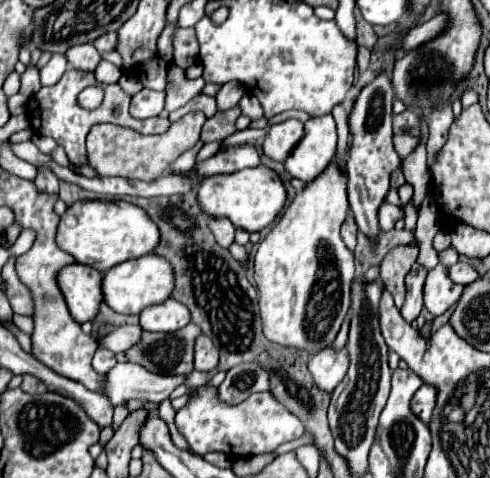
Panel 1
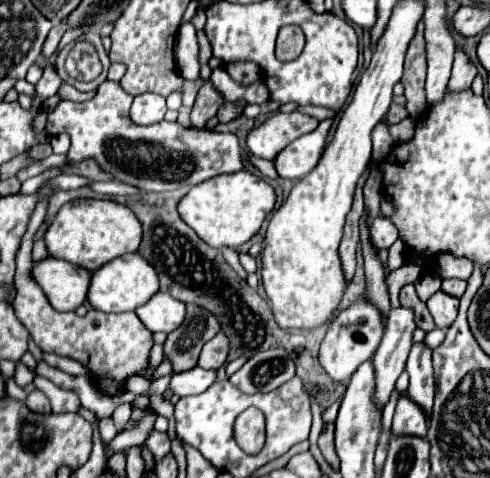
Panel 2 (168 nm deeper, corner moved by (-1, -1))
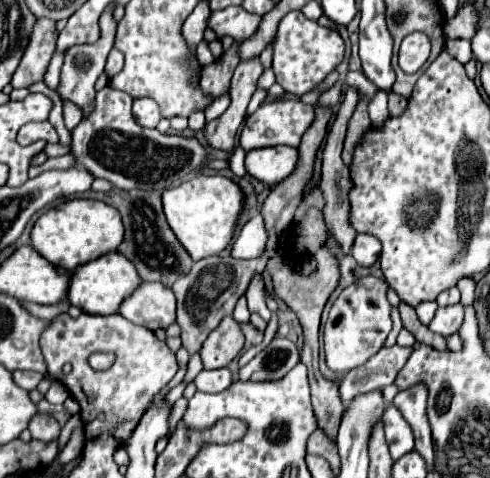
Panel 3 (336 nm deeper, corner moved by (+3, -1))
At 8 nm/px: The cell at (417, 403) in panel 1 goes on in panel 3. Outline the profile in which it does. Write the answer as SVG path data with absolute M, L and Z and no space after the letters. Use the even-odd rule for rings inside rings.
M393 404L385 410L383 424L385 424L385 440L389 444L389 454L395 462L403 454L409 454L413 450L413 432L407 420L401 416L401 412Z

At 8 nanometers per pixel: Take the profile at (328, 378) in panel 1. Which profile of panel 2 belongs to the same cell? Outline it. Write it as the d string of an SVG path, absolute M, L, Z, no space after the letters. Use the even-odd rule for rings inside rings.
M359 298L347 310L339 312L339 316L331 322L325 340L321 342L319 364L335 382L347 382L355 372L355 368L375 354L381 336L383 336L383 318L379 310L369 302L365 302L363 298Z

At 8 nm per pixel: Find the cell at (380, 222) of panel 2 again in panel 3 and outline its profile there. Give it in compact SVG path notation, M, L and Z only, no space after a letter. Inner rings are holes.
M357 234L353 248L351 248L351 256L357 260L359 266L369 268L379 260L381 254L381 242L377 238L373 238L371 234Z

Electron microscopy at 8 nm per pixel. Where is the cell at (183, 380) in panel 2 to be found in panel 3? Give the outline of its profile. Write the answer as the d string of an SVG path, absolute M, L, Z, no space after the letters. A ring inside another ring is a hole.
M219 368L219 370L203 370L197 378L195 378L197 390L201 392L221 392L227 386L233 384L233 376L229 368Z

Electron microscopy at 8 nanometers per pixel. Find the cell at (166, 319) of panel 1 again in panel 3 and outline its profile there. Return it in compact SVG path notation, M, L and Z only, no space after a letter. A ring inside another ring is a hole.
M143 282L125 298L119 314L149 330L167 328L175 322L175 296L159 282Z

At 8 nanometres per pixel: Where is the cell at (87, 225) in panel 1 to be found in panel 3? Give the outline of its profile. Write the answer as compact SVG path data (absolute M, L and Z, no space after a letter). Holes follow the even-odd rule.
M75 198L57 204L43 212L31 228L31 246L51 264L75 270L77 266L91 262L107 252L115 252L117 246L123 242L123 224L119 212L113 206L99 202L99 200L85 200Z

